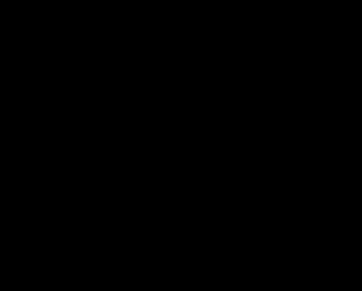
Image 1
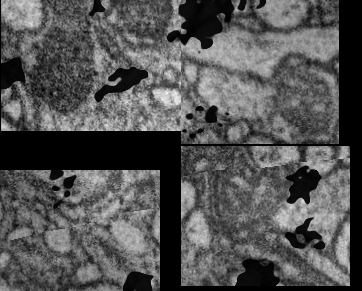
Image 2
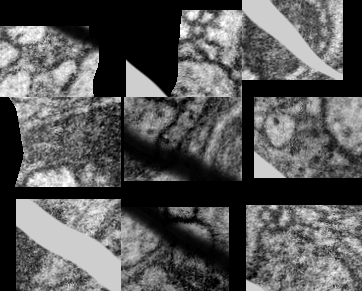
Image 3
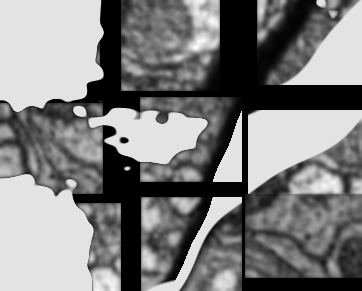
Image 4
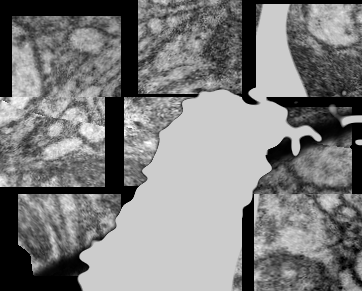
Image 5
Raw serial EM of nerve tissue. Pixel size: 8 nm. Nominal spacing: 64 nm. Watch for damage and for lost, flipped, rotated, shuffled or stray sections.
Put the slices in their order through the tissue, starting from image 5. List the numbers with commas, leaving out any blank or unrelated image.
5, 4, 3, 2

